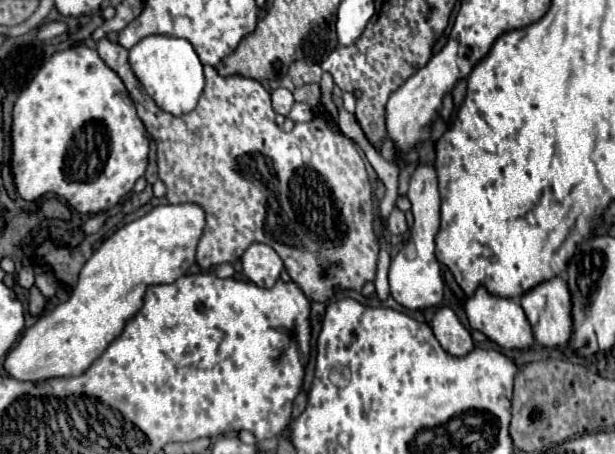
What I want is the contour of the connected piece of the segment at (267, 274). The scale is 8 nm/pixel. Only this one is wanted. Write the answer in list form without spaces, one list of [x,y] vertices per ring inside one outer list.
[[[259,242],[251,244],[245,250],[241,264],[243,274],[261,288],[271,288],[279,280],[279,274],[283,270],[283,262],[277,252],[271,246]]]

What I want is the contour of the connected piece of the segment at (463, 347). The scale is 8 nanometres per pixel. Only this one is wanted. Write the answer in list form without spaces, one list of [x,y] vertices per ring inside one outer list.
[[[439,308],[431,320],[431,328],[443,350],[453,356],[465,356],[473,350],[473,338],[459,322],[451,308]]]

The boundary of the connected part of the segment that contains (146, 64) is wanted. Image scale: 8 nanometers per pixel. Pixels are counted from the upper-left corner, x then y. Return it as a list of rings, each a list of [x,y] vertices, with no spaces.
[[[147,36],[129,50],[129,64],[137,80],[161,110],[173,116],[183,116],[197,106],[205,86],[205,74],[203,64],[189,40],[173,36]]]

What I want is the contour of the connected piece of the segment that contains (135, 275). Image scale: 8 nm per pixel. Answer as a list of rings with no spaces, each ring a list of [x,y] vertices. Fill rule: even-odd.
[[[167,204],[157,206],[149,214],[125,224],[111,238],[107,238],[99,250],[85,262],[79,272],[79,280],[67,302],[57,304],[51,312],[45,312],[37,318],[37,322],[23,332],[19,344],[7,354],[5,370],[15,380],[49,380],[63,376],[81,376],[95,358],[99,358],[107,344],[119,336],[125,322],[139,312],[143,304],[143,294],[151,284],[173,284],[179,276],[183,276],[189,266],[195,262],[195,248],[205,228],[205,212],[197,204]]]

